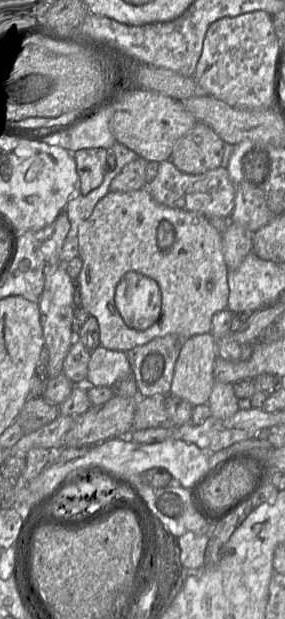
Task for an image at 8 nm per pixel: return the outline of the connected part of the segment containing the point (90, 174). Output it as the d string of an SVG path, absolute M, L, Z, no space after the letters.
M82 149L73 153L77 174L79 177L79 191L87 195L98 188L107 172L107 149Z

